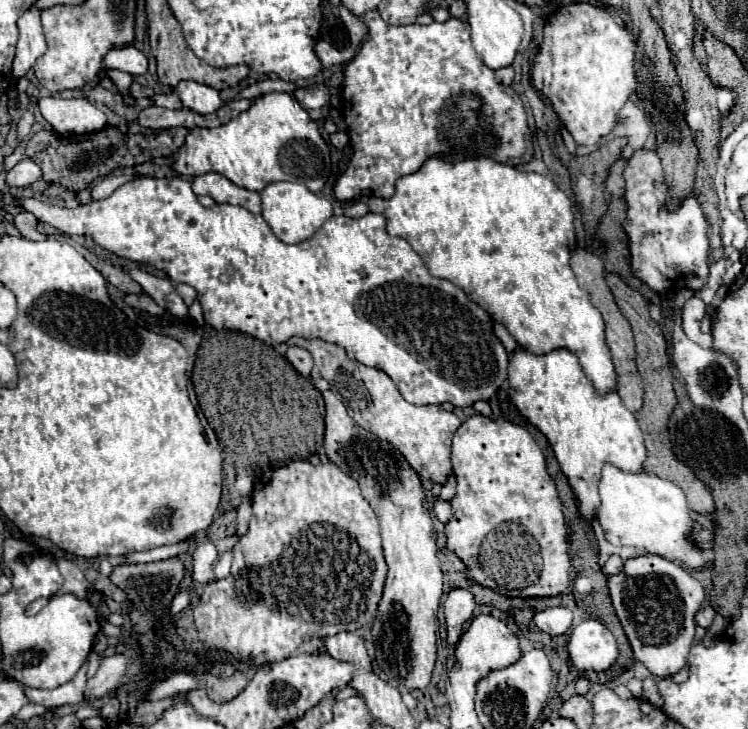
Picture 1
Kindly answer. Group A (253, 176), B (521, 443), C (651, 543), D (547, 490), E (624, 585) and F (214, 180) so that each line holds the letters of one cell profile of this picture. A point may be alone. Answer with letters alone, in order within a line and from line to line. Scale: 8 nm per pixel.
A
B D
C
E
F

